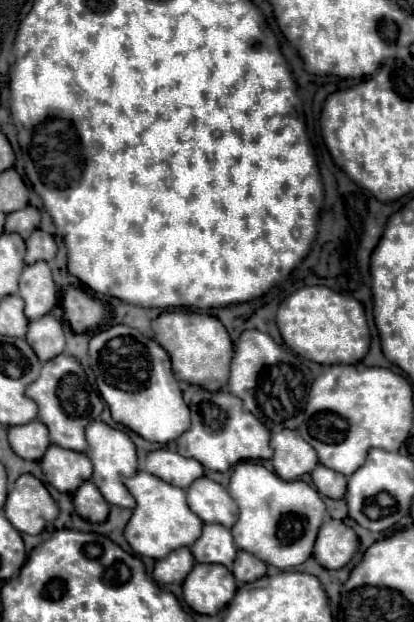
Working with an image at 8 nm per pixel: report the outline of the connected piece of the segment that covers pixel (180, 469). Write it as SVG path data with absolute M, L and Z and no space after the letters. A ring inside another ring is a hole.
M157 449L147 455L147 465L145 469L165 483L177 485L181 489L187 489L197 477L203 475L201 463L195 459L187 459L175 451L169 449Z

